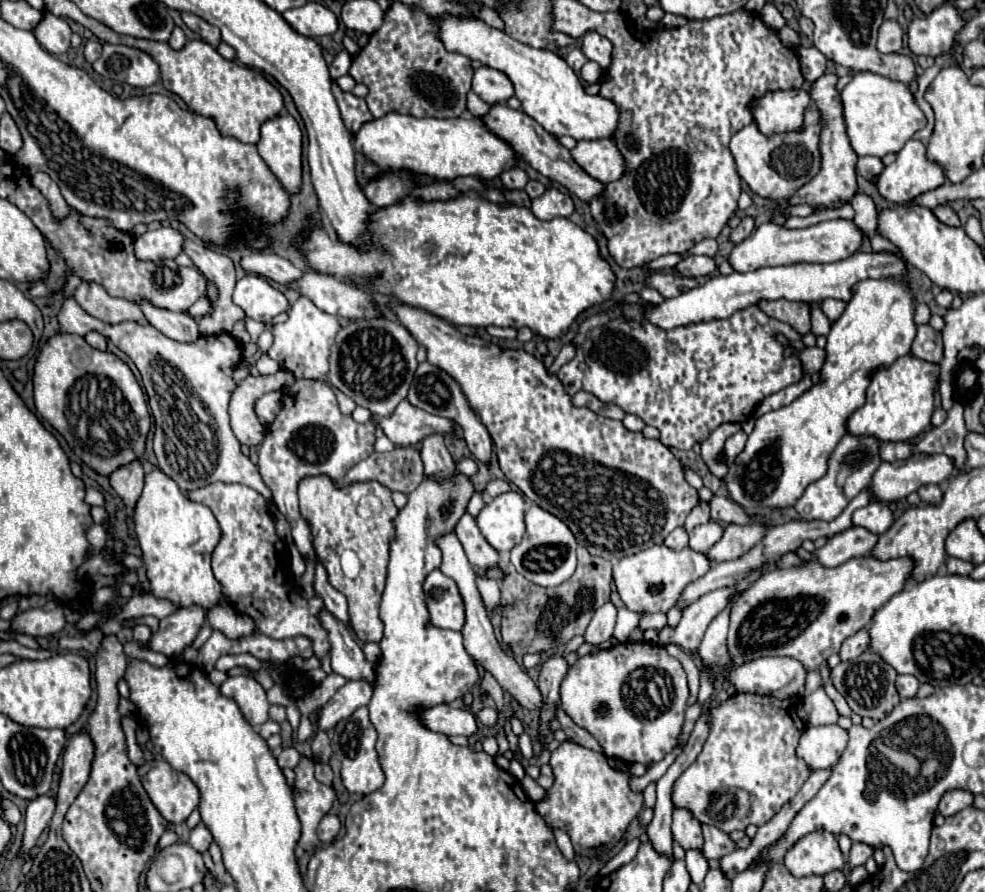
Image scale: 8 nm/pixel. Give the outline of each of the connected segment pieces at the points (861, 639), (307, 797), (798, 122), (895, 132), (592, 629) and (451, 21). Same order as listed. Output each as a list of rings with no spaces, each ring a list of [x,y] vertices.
[[[862,628],[860,632],[856,632],[854,636],[846,638],[842,642],[842,648],[840,648],[840,658],[842,660],[854,660],[858,658],[860,654],[864,654],[866,650],[870,648],[870,634],[866,628]]]
[[[302,758],[294,772],[296,772],[296,784],[294,784],[296,810],[302,822],[302,838],[298,846],[306,852],[314,852],[320,844],[316,828],[322,816],[332,808],[334,790],[320,784],[314,778],[314,764],[308,758]]]
[[[804,90],[766,92],[750,104],[750,112],[758,130],[766,136],[776,132],[790,132],[802,126],[804,110],[810,106],[810,94]]]
[[[858,72],[840,94],[846,134],[858,156],[886,156],[898,152],[920,128],[926,126],[926,116],[914,102],[908,84],[874,72]]]
[[[608,602],[596,610],[590,626],[584,632],[584,642],[592,646],[600,646],[602,642],[608,642],[612,638],[614,624],[616,624],[616,608],[612,602]]]
[[[442,16],[434,22],[438,24],[442,42],[446,48],[450,48],[450,52],[462,52],[472,60],[504,72],[514,84],[516,98],[522,102],[522,110],[552,136],[568,134],[576,140],[614,138],[620,122],[618,106],[600,94],[586,94],[576,72],[556,52],[522,44],[506,32],[496,30],[476,18],[458,20],[452,16]]]

